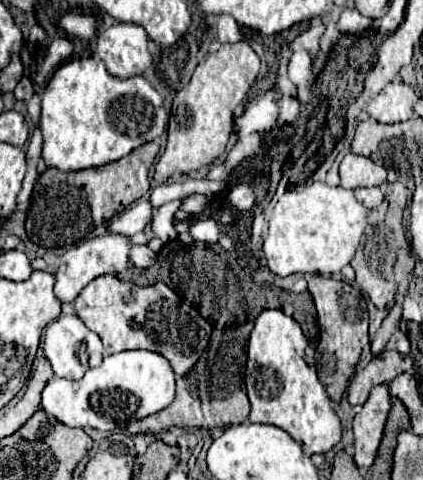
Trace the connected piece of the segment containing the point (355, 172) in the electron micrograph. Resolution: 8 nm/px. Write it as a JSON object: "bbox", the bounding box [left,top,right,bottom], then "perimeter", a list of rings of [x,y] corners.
{"bbox":[340,153,386,189],"perimeter":[[[348,153],[340,163],[340,185],[344,189],[356,187],[378,187],[386,183],[386,169],[376,165],[372,159]]]}

